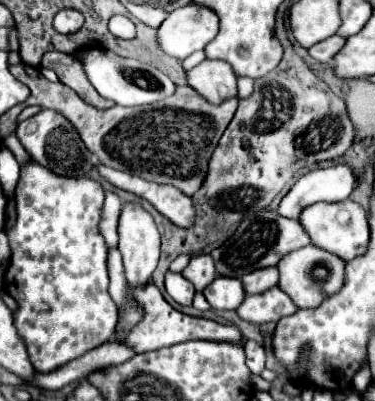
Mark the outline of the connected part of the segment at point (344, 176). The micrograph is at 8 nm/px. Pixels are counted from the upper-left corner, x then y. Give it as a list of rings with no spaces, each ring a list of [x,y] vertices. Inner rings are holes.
[[[333,165],[303,175],[281,199],[277,213],[299,219],[301,211],[319,201],[345,201],[355,187],[355,175],[347,165]]]

